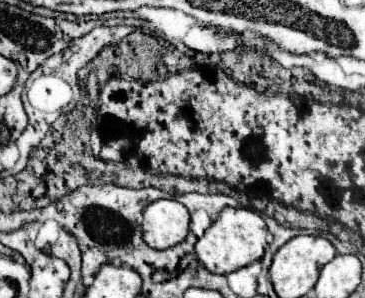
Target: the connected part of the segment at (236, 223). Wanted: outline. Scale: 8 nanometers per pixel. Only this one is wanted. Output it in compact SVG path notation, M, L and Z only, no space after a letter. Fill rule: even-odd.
M225 208L195 244L199 262L213 274L229 274L243 266L249 266L263 258L265 248L267 224L259 212L249 208Z

